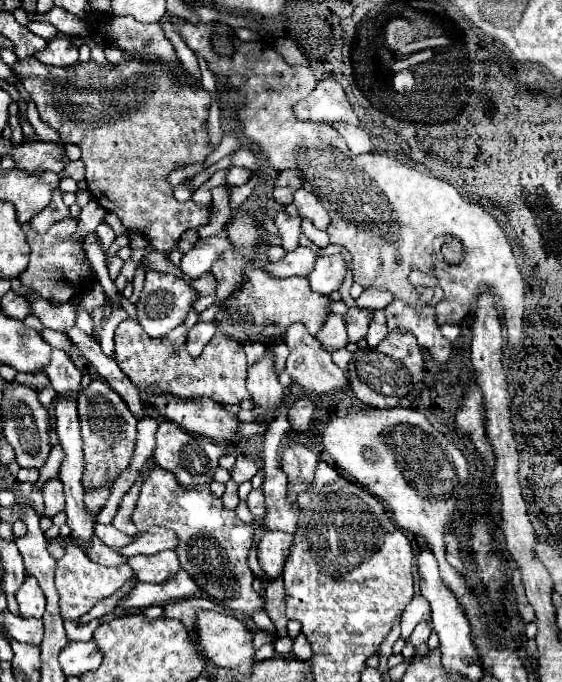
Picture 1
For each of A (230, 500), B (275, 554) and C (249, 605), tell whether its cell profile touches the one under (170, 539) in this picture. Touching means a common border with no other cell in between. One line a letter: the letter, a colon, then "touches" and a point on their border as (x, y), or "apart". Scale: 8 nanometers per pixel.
A: apart
B: apart
C: touches (160, 526)

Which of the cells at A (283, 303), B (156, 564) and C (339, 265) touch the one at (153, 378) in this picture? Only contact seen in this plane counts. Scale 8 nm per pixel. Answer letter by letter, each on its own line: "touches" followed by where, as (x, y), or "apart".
A: touches (230, 336)
B: apart
C: apart

